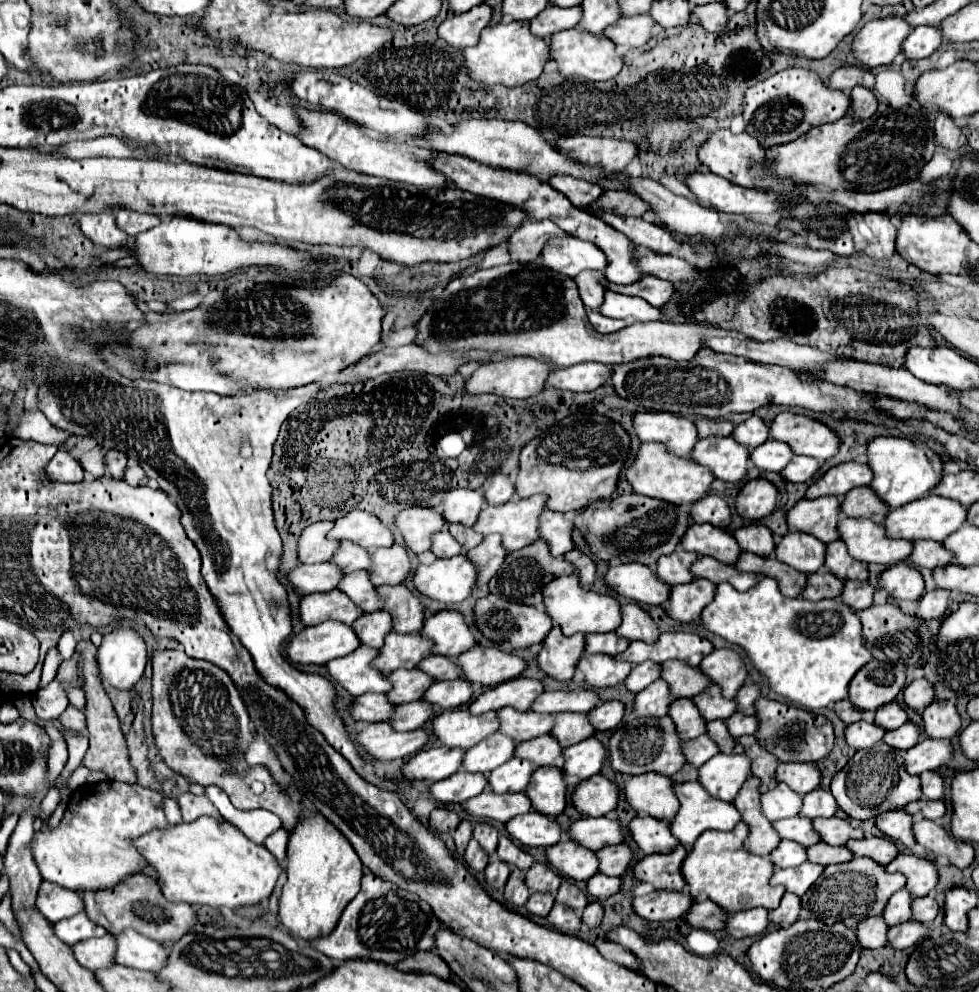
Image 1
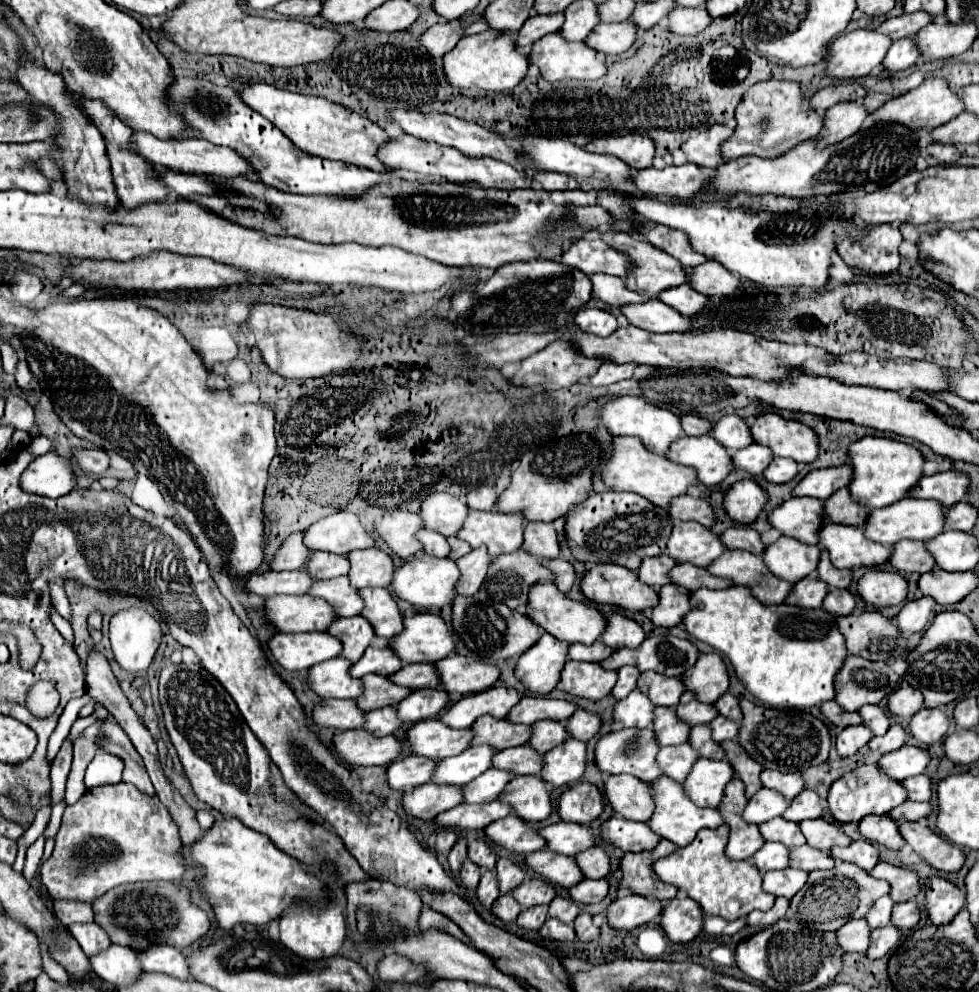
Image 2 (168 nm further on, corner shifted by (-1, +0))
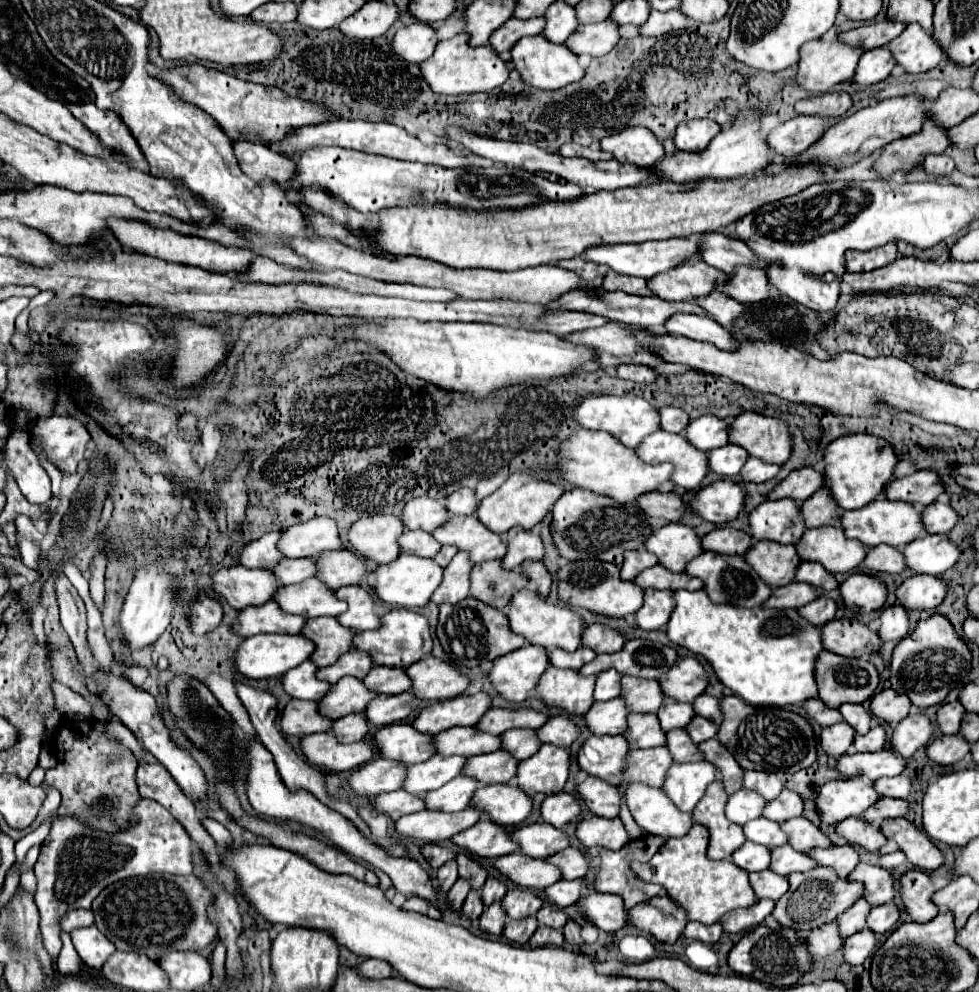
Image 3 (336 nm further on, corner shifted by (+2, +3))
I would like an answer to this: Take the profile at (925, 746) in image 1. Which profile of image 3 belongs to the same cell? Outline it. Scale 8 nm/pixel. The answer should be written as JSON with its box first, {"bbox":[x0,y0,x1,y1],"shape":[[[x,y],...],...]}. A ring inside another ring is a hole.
{"bbox":[837,749,905,781],"shape":[[[883,749],[879,753],[853,753],[853,755],[841,755],[837,761],[837,771],[845,777],[857,777],[865,775],[871,781],[877,781],[879,777],[895,777],[905,769],[905,759],[895,755],[889,749]]]}

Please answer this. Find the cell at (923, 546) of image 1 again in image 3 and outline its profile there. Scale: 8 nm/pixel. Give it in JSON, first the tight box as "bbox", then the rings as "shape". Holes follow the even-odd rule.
{"bbox":[863,545,907,573],"shape":[[[877,545],[867,549],[863,563],[873,573],[901,573],[907,569],[903,563],[901,549],[889,547],[889,545]]]}

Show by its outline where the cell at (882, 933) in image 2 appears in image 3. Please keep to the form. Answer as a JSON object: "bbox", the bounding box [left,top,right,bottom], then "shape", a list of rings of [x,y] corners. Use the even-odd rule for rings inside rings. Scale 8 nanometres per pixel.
{"bbox":[843,929,877,965],"shape":[[[865,929],[865,931],[859,931],[851,937],[845,939],[843,943],[843,959],[849,963],[849,965],[861,965],[877,947],[877,937],[873,931]]]}

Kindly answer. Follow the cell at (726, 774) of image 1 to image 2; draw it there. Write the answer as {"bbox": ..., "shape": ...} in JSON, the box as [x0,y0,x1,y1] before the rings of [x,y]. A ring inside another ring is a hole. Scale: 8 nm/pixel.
{"bbox":[684,758,734,808],"shape":[[[700,758],[684,780],[684,790],[698,806],[716,808],[724,798],[724,786],[734,778],[728,760]]]}

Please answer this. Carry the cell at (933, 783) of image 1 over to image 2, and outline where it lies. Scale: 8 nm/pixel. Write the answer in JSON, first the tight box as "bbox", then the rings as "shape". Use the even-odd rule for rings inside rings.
{"bbox":[902,774,932,802],"shape":[[[926,774],[906,778],[902,784],[908,790],[908,798],[910,800],[914,800],[914,802],[930,802],[930,796],[932,796],[930,778]]]}

